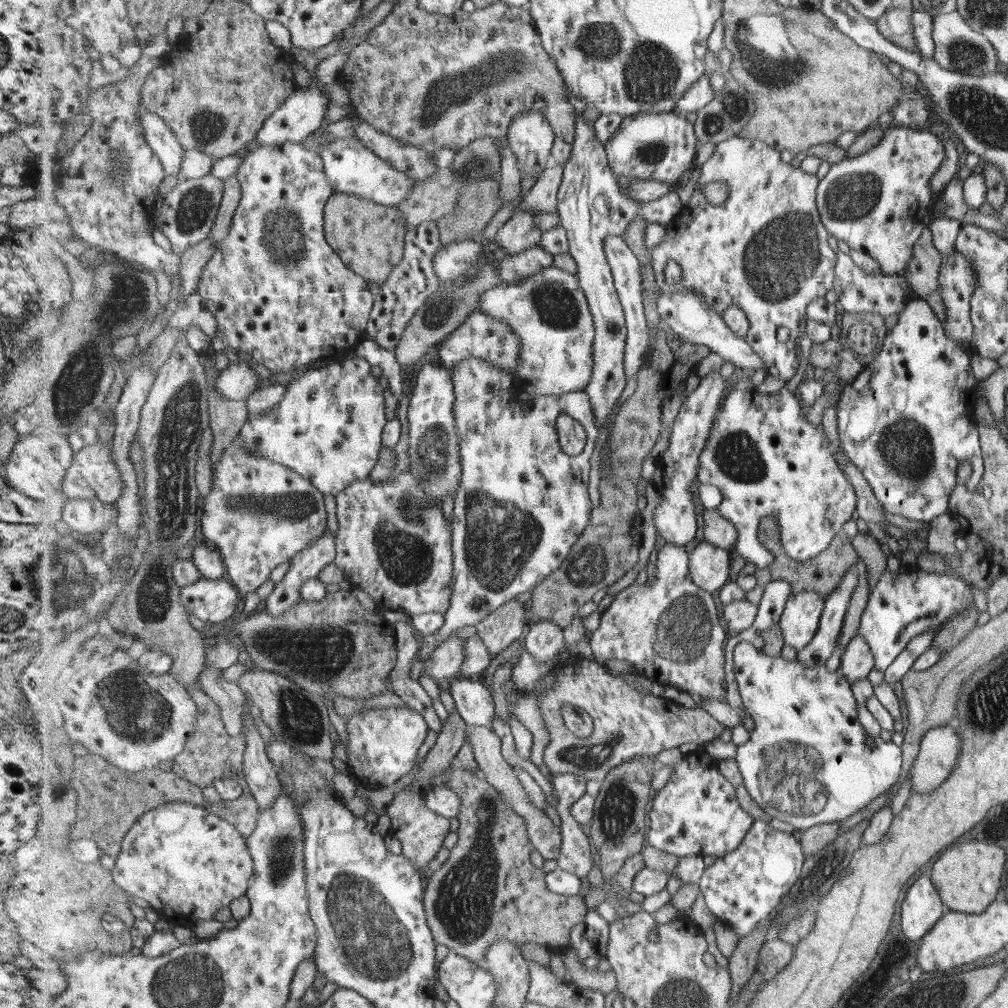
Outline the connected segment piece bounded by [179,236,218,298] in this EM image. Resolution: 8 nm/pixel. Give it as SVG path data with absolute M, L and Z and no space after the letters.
M209 236L180 255L181 293L179 293L179 298L187 298L187 296L198 292L197 286L200 284L203 269L212 260L217 250L213 237Z

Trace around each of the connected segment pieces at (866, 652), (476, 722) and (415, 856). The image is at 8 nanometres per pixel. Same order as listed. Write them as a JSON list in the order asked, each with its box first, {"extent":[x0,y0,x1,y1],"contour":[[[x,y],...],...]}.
[{"extent":[840,635,876,684],"contour":[[[856,635],[849,640],[849,644],[841,656],[840,671],[845,678],[855,684],[863,678],[868,678],[871,671],[876,669],[876,658],[873,655],[869,643],[863,636]]]},{"extent":[448,678,496,731],"contour":[[[465,678],[448,682],[455,698],[456,710],[467,726],[476,731],[480,726],[490,726],[496,715],[493,694],[476,679]]]},{"extent":[385,788,450,879],"contour":[[[411,788],[402,789],[394,794],[393,800],[385,807],[385,812],[390,818],[390,827],[395,830],[391,836],[396,836],[403,844],[402,854],[407,856],[416,870],[425,879],[426,872],[431,866],[431,860],[437,858],[439,850],[443,848],[447,835],[450,833],[449,818],[433,812],[427,806],[424,792],[413,792]]]}]

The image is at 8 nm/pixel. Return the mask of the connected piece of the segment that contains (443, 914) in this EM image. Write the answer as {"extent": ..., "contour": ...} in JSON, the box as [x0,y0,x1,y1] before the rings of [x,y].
{"extent":[424,762,588,965],"contour":[[[456,762],[450,770],[451,777],[445,785],[451,787],[451,790],[457,792],[463,800],[457,818],[460,823],[459,842],[452,848],[449,858],[439,870],[432,874],[424,896],[428,925],[436,942],[481,965],[485,965],[489,945],[499,939],[509,939],[517,943],[519,948],[526,942],[534,942],[545,947],[569,946],[573,927],[583,922],[588,915],[584,897],[577,895],[577,910],[571,912],[575,895],[569,895],[567,900],[567,895],[553,892],[548,887],[546,873],[542,868],[533,866],[531,854],[535,846],[531,844],[523,818],[515,816],[515,810],[511,810],[505,796],[488,779],[461,768]]]}

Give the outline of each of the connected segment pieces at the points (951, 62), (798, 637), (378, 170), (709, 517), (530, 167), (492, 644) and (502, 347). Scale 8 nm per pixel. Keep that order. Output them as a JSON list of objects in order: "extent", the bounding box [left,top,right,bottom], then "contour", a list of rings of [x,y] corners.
[{"extent":[932,10,1001,76],"contour":[[[956,10],[932,16],[932,41],[934,44],[933,60],[949,72],[981,76],[1001,69],[992,44],[989,44],[982,34],[969,28],[968,23],[959,16]]]},{"extent":[779,590,825,652],"contour":[[[816,590],[790,596],[779,625],[785,643],[796,652],[809,646],[819,631],[825,600]]]},{"extent":[320,138,417,207],"contour":[[[328,138],[329,142],[322,148],[320,156],[324,160],[324,170],[328,174],[333,189],[339,193],[359,195],[364,201],[381,203],[392,207],[405,201],[414,190],[417,182],[412,177],[407,177],[403,172],[393,169],[387,160],[381,159],[375,152],[372,152],[366,145],[359,145],[355,139]]]},{"extent":[703,507,739,550],"contour":[[[718,507],[706,510],[703,518],[706,542],[725,550],[732,550],[739,537],[737,526],[725,516],[721,516]]]},{"extent":[507,111,557,181],"contour":[[[543,111],[522,112],[513,120],[507,136],[510,142],[510,148],[517,157],[521,175],[522,172],[525,172],[529,176],[537,176],[537,181],[540,174],[545,172],[546,168],[554,162],[551,152],[557,136],[548,118],[543,114]]]},{"extent":[476,599,528,657],"contour":[[[513,599],[476,625],[477,635],[485,642],[491,657],[519,641],[528,627],[527,614],[526,605]]]},{"extent":[439,310,521,377],"contour":[[[479,310],[471,313],[467,320],[439,345],[439,364],[447,368],[451,377],[453,377],[455,364],[460,364],[463,360],[472,357],[489,360],[493,366],[499,366],[503,372],[517,376],[517,366],[519,366],[519,356],[521,356],[521,337],[513,331],[509,323],[493,318],[491,315],[482,314]]]}]

